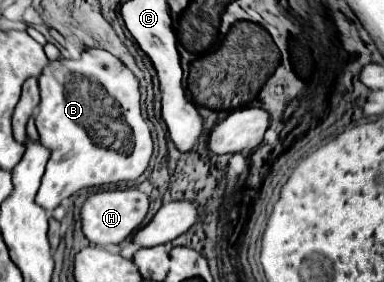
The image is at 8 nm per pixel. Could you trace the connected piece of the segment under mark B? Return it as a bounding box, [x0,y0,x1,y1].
[33,48,153,212]

